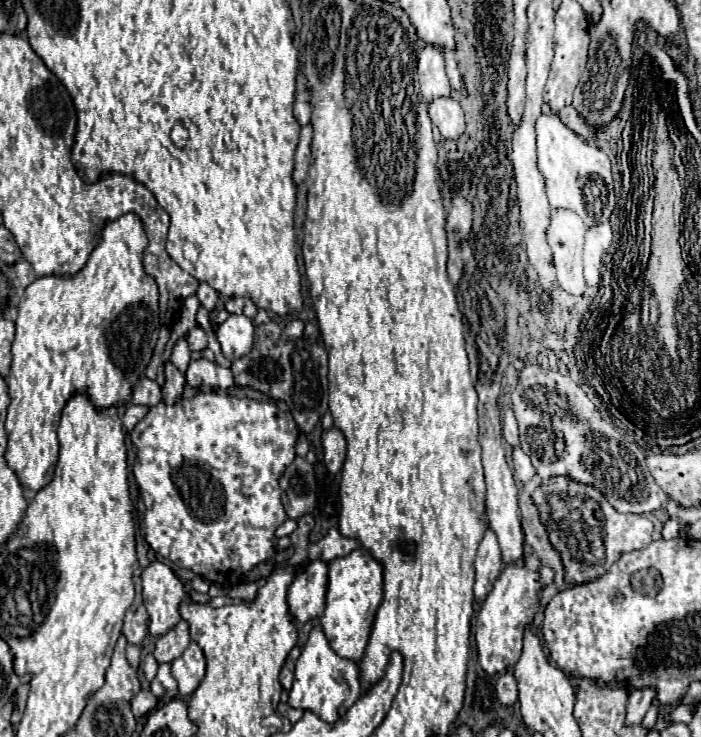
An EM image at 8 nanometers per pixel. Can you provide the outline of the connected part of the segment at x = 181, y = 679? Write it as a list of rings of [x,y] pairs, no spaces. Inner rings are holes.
[[[192,641],[184,655],[172,663],[172,677],[178,681],[180,697],[190,697],[204,679],[206,661],[202,649]]]

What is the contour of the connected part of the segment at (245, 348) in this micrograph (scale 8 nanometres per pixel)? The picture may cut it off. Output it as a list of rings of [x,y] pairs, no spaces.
[[[230,315],[222,325],[218,325],[216,337],[224,357],[236,361],[248,355],[254,345],[254,323],[244,315]]]

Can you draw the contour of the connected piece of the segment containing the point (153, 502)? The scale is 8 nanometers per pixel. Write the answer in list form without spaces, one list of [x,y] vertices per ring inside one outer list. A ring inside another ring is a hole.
[[[198,391],[192,399],[178,399],[174,405],[166,405],[164,401],[160,401],[156,407],[148,409],[148,415],[132,429],[130,439],[136,447],[136,461],[132,465],[134,477],[138,481],[140,493],[142,493],[142,501],[146,505],[146,513],[144,513],[144,537],[148,541],[148,545],[166,561],[170,561],[176,567],[182,569],[190,569],[196,575],[200,575],[202,579],[220,585],[220,587],[236,587],[240,583],[248,583],[248,573],[262,561],[274,557],[278,553],[278,537],[276,537],[276,529],[288,519],[284,505],[282,505],[282,491],[280,491],[280,477],[286,471],[286,467],[294,461],[296,451],[296,439],[298,439],[298,427],[294,423],[294,417],[290,411],[282,411],[276,403],[264,403],[264,401],[256,401],[256,399],[238,399],[232,395],[222,395],[216,391]]]

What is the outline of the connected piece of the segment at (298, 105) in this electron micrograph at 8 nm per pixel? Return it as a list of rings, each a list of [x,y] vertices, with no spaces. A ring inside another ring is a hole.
[[[304,89],[298,93],[296,103],[294,103],[294,115],[298,119],[300,125],[310,123],[310,115],[312,115],[312,107],[310,107],[310,89]]]

